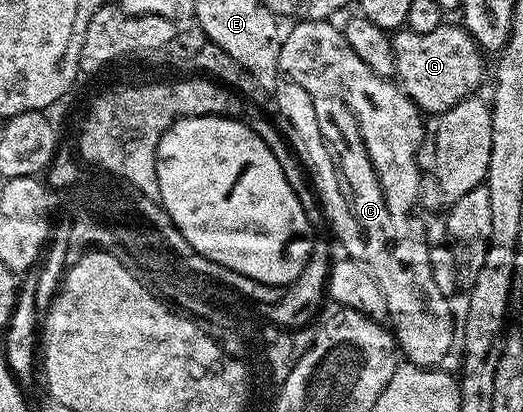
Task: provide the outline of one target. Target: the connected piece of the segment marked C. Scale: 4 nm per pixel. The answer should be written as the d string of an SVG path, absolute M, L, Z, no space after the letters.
M309 17L303 18L303 23L298 23L294 28L289 32L288 30L285 32L284 38L282 40L282 48L280 49L280 57L278 58L278 80L276 81L276 85L272 88L272 99L274 95L274 99L278 102L278 111L280 114L286 118L286 123L288 126L294 130L294 135L298 138L298 143L302 146L302 151L300 150L301 158L304 160L305 166L308 168L309 178L312 180L312 186L320 196L320 206L324 212L325 218L328 220L330 218L330 223L334 226L334 235L336 238L342 242L342 247L347 256L349 258L355 259L357 263L362 263L367 267L368 270L372 273L372 277L376 277L376 285L380 285L380 293L384 293L384 301L386 302L386 319L388 320L389 330L392 332L395 340L396 346L404 356L405 362L414 363L417 367L433 367L437 368L439 366L438 363L442 358L445 357L446 354L450 351L450 346L455 346L456 343L456 319L454 323L454 311L450 308L451 300L444 293L440 293L440 289L436 289L436 281L432 281L432 265L430 264L430 249L431 244L429 242L426 243L426 227L422 224L423 216L420 214L419 206L418 206L418 186L420 185L420 181L422 180L422 175L420 174L420 170L418 171L418 142L422 139L422 119L424 120L423 112L419 111L418 106L416 106L411 99L406 95L405 91L402 90L401 87L398 86L397 82L391 81L390 79L382 79L376 73L372 73L372 69L368 69L368 65L364 65L364 61L360 61L360 57L356 57L356 53L352 53L352 49L348 45L348 41L342 35L341 30L336 26L333 27L333 22L324 20L324 19L311 19Z

